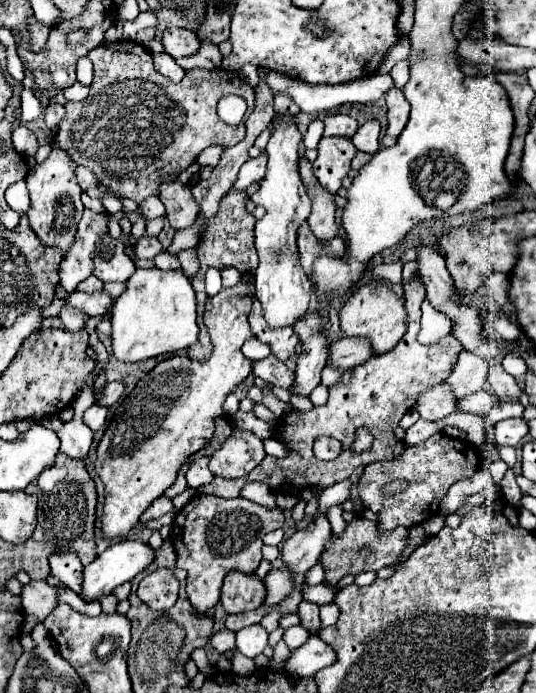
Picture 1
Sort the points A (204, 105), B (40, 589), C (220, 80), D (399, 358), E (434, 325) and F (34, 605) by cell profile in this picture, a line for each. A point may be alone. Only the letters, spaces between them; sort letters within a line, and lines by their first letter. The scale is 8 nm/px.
A C
B F
D
E

